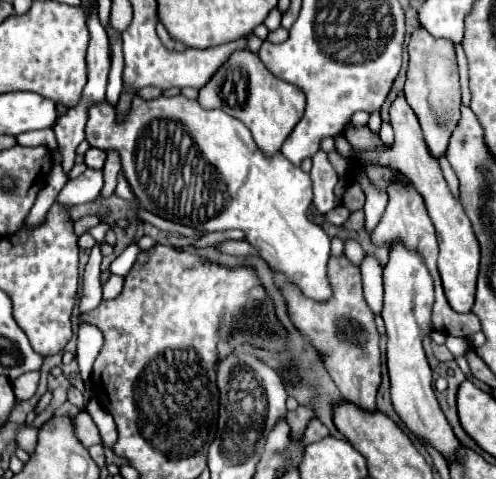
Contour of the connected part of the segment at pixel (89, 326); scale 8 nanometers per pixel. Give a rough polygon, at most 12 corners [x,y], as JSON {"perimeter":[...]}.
{"perimeter":[[92,322],[78,330],[78,366],[84,380],[104,344]]}

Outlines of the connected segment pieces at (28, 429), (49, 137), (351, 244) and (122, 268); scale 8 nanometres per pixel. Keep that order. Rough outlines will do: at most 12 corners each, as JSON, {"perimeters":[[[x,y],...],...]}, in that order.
{"perimeters":[[[24,426],[16,437],[17,445],[31,455],[40,428]],[[52,130],[20,134],[22,146],[58,148]],[[344,240],[344,254],[360,264],[364,250],[358,240]],[[130,244],[110,266],[112,274],[126,276],[142,250]]]}

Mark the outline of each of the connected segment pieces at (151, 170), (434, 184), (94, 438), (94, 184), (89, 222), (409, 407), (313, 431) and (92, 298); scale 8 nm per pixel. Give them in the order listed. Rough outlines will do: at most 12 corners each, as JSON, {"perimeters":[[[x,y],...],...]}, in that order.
{"perimeters":[[[198,100],[88,108],[140,208],[332,296],[312,180]],[[404,96],[390,108],[390,150],[348,162],[400,170],[422,194],[436,228],[438,270],[456,312],[470,312],[480,244],[452,196]],[[81,411],[73,418],[74,432],[87,448],[101,444],[90,415]],[[86,170],[68,180],[58,200],[86,204],[100,196],[102,170]],[[93,215],[74,222],[74,232],[79,237],[98,225],[100,219]],[[394,240],[384,266],[392,404],[446,462],[460,448],[422,340],[434,284]],[[318,419],[311,420],[302,440],[306,445],[319,441],[329,430]],[[100,242],[90,250],[84,270],[80,312],[86,314],[102,302]]]}

